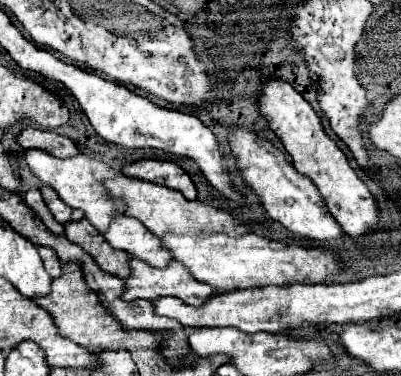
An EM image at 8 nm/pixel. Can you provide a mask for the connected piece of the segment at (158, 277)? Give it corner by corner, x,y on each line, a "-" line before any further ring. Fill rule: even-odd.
132,259
130,265
132,265
132,277
126,279
126,293
124,293
126,299
148,299
148,301
156,301
160,297
178,297
178,299
186,301
188,305
200,307
200,305
204,305
216,293
210,285
196,281
190,275
190,271
186,267
182,267
182,263
178,263
178,261
172,261
166,269
152,267
152,265
148,265
148,263
140,261
140,259

